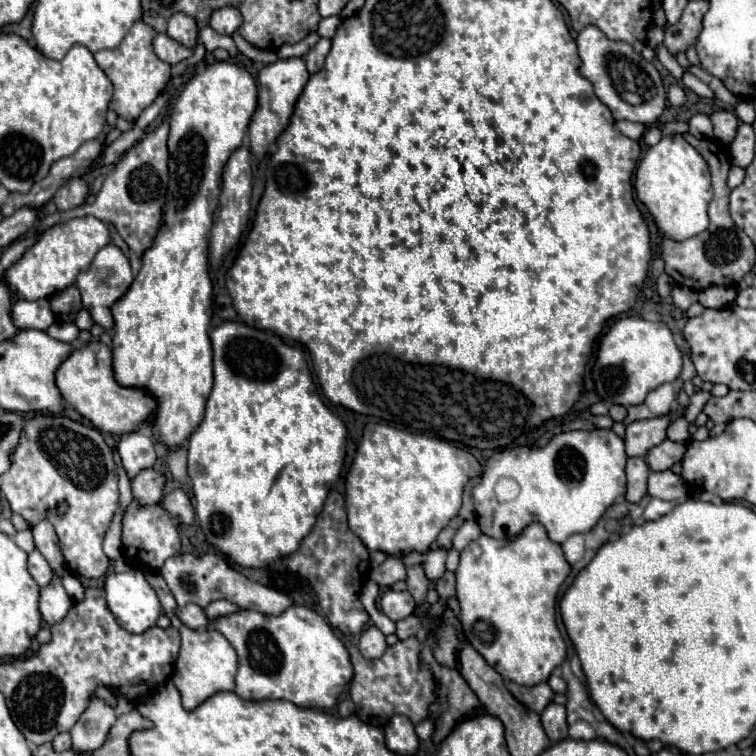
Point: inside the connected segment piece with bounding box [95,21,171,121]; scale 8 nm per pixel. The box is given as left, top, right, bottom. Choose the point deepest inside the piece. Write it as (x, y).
(138, 75)

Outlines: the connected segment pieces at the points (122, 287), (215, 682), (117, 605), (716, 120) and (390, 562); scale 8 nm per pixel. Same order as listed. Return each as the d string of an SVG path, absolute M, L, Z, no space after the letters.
M109 243L105 245L103 249L97 251L95 259L91 261L89 269L87 271L81 271L77 275L77 281L75 285L79 287L81 291L81 301L83 301L83 307L89 311L91 319L101 325L105 331L111 331L113 329L113 317L111 317L111 305L117 303L125 293L127 289L131 287L133 283L133 273L131 273L131 265L129 265L129 259L125 257L125 253Z
M171 617L171 625L177 627L181 633L181 651L179 651L179 659L175 663L173 683L177 685L177 689L181 693L183 707L193 709L217 691L233 691L235 673L237 673L239 663L237 663L237 653L229 645L229 641L219 631L189 629L177 617Z
M141 571L107 573L103 589L111 613L129 633L147 631L161 615L159 599Z
M713 111L709 119L713 123L713 137L723 145L729 145L737 131L737 117L731 111Z
M389 555L387 561L383 561L381 565L371 569L371 579L381 587L391 587L395 581L405 579L405 571L407 571L405 565L397 557Z

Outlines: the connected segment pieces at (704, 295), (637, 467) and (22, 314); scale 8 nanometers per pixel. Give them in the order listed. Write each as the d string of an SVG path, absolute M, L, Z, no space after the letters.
M707 287L705 291L699 293L699 303L703 307L721 309L721 307L733 305L735 297L737 297L737 291L733 287Z
M629 457L627 459L627 493L625 499L631 503L639 503L647 493L647 477L649 467L643 457Z
M19 299L19 301L15 301L11 315L13 315L13 323L17 329L33 327L33 329L45 331L55 321L55 315L53 315L47 299L37 299L37 301Z

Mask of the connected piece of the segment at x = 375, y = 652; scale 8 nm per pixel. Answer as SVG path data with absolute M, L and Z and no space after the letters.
M369 627L363 631L361 639L359 639L359 651L365 659L377 659L383 655L383 651L387 649L387 643L385 643L385 635L377 629L377 627Z

